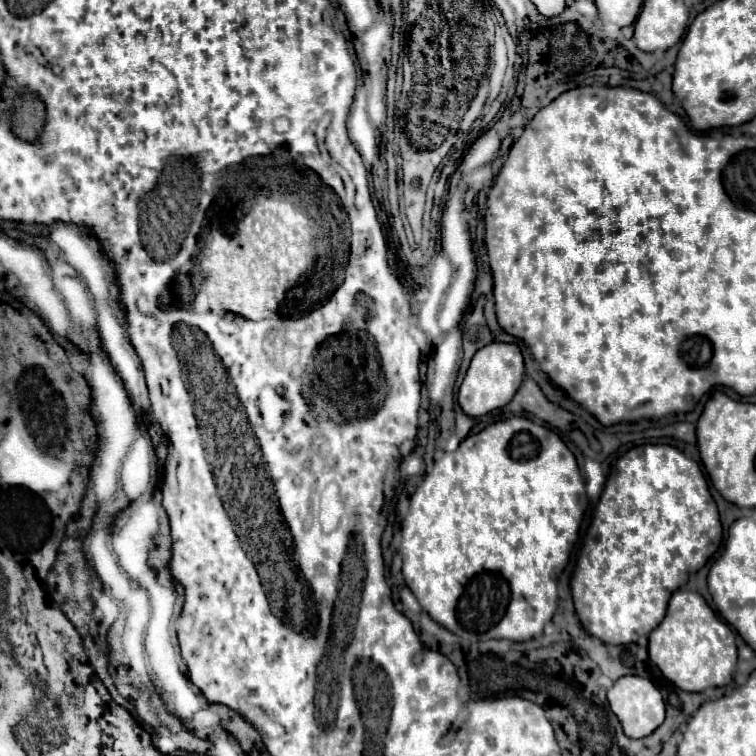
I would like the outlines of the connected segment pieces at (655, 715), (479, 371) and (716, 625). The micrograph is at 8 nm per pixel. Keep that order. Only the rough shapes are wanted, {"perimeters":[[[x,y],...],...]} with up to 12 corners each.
{"perimeters":[[[617,679],[611,711],[631,739],[665,719],[663,697],[649,679]],[[515,343],[473,355],[459,389],[469,417],[505,407],[523,381]],[[679,589],[649,659],[683,691],[731,683],[735,633]]]}

